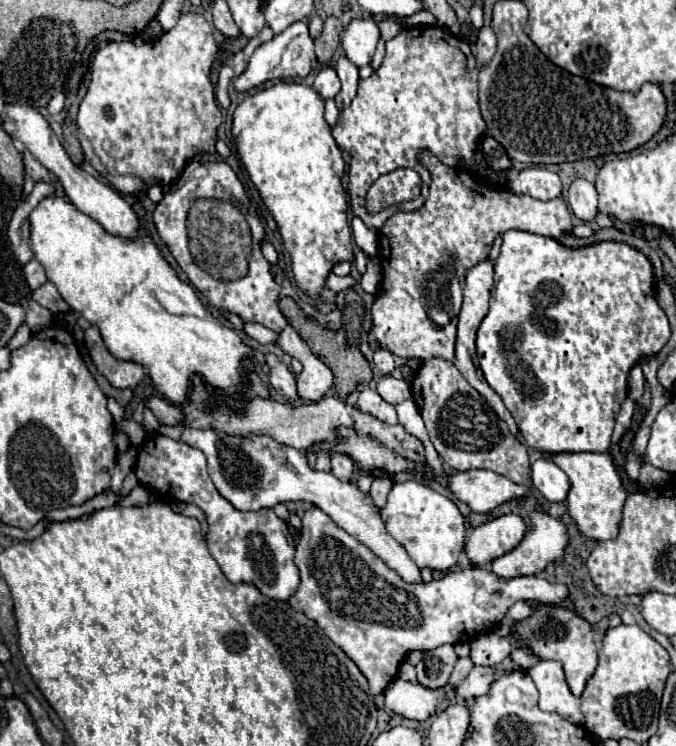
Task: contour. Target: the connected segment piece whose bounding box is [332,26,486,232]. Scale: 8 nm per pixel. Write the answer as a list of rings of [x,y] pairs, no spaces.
[[[424,26],[424,28],[404,28],[394,40],[386,42],[386,56],[378,70],[366,80],[360,80],[358,94],[352,100],[346,114],[340,114],[336,126],[332,128],[332,136],[342,150],[350,152],[350,170],[348,170],[348,194],[354,216],[358,216],[370,230],[378,232],[388,216],[370,216],[364,208],[364,196],[368,188],[378,180],[378,176],[388,174],[398,168],[412,168],[420,174],[428,174],[418,156],[428,150],[446,166],[456,166],[460,160],[472,160],[476,140],[486,130],[486,124],[480,116],[478,108],[478,68],[464,52],[464,42],[452,40],[440,26]]]

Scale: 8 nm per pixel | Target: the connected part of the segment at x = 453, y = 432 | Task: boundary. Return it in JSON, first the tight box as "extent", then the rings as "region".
{"extent":[412,358,530,484],"region":[[[432,358],[422,364],[412,382],[412,400],[418,406],[428,436],[446,466],[458,472],[484,468],[510,478],[516,484],[528,484],[530,462],[526,446],[512,436],[506,424],[486,404],[486,400],[464,380],[460,370],[442,358]]]}

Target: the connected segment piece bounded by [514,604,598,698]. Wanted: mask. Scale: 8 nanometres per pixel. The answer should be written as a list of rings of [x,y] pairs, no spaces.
[[[542,604],[536,606],[536,612],[534,616],[530,616],[530,620],[514,624],[514,636],[522,648],[532,650],[540,660],[560,660],[564,664],[566,682],[572,694],[576,698],[582,696],[588,680],[594,676],[598,666],[598,646],[594,640],[594,630],[584,618],[564,606]]]

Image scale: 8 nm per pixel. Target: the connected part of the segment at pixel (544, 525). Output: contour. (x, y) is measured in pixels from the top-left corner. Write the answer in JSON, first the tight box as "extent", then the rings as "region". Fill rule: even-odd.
{"extent":[490,512,568,578],"region":[[[534,512],[532,514],[532,524],[534,528],[526,532],[524,540],[514,548],[510,550],[506,556],[500,556],[496,558],[492,564],[490,564],[490,572],[494,572],[496,576],[500,578],[518,578],[518,576],[536,576],[540,574],[548,562],[558,562],[562,560],[562,554],[564,554],[564,548],[568,544],[568,534],[566,534],[566,526],[548,516],[548,514],[540,514],[540,512]]]}

